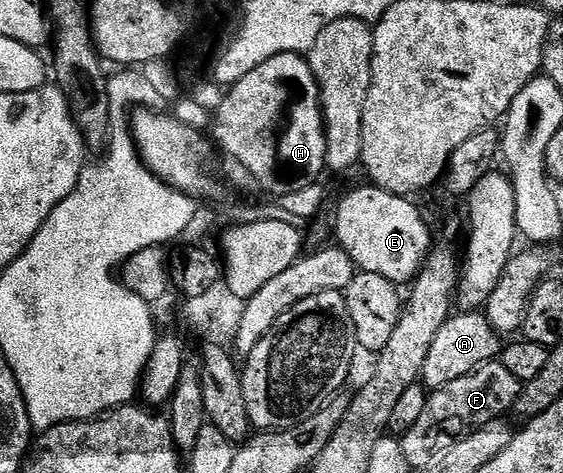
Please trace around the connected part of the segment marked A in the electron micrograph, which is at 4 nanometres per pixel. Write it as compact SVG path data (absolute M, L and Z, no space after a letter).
M462 311L457 315L449 316L443 323L428 350L420 380L422 385L427 385L427 390L443 389L448 383L474 372L482 365L491 364L504 348L503 342L498 342L501 341L499 334L495 333L481 312Z

